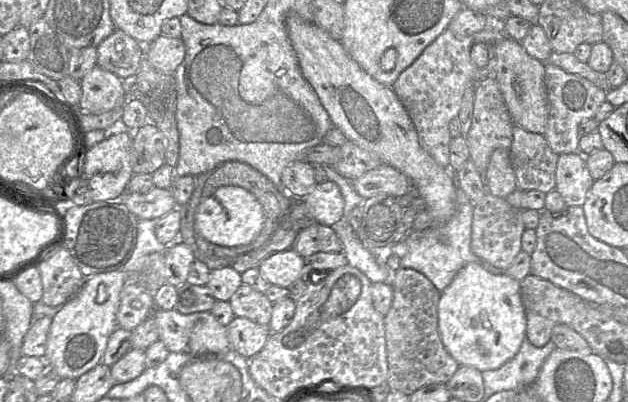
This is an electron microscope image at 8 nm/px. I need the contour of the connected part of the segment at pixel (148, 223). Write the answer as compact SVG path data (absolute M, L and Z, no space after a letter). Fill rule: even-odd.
M139 219L137 223L137 243L132 256L126 262L122 270L132 272L140 266L145 256L155 252L164 252L167 245L160 243L155 235L155 221L150 219Z

